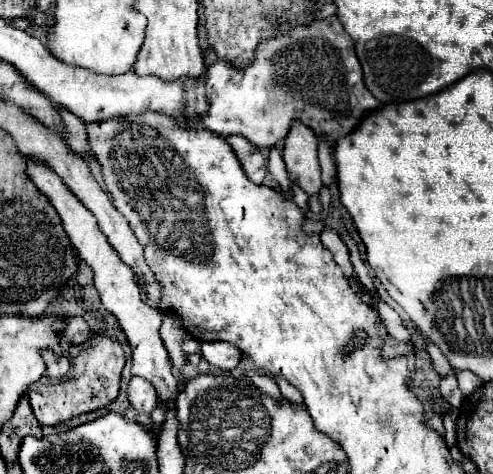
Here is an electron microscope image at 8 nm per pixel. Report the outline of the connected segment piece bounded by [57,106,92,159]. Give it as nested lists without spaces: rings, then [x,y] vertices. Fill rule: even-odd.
[[[57,106],[61,119],[64,123],[64,131],[66,133],[66,141],[70,145],[70,149],[74,149],[78,155],[82,155],[84,159],[92,159],[92,155],[86,151],[88,149],[88,139],[86,139],[86,125],[80,119],[67,111],[65,108]]]

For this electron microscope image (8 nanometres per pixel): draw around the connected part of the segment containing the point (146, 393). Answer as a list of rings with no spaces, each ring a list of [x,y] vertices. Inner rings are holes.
[[[132,377],[128,383],[128,401],[138,413],[150,415],[158,403],[158,393],[152,383],[144,381],[142,377]]]

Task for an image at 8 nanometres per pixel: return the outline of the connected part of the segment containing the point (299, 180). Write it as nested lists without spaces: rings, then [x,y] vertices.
[[[294,123],[282,149],[282,159],[286,163],[290,179],[308,195],[318,195],[322,189],[316,145],[318,139],[312,129],[308,131],[306,125]]]

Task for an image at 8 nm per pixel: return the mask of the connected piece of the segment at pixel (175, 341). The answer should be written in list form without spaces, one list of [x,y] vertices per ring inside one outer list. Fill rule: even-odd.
[[[164,315],[162,327],[160,327],[160,335],[162,335],[164,347],[166,347],[168,355],[170,355],[172,365],[178,367],[178,369],[182,369],[184,363],[186,363],[186,357],[182,353],[180,343],[186,337],[186,331],[182,327],[178,327],[178,325],[182,325],[182,323],[180,323],[180,319],[176,315]]]

